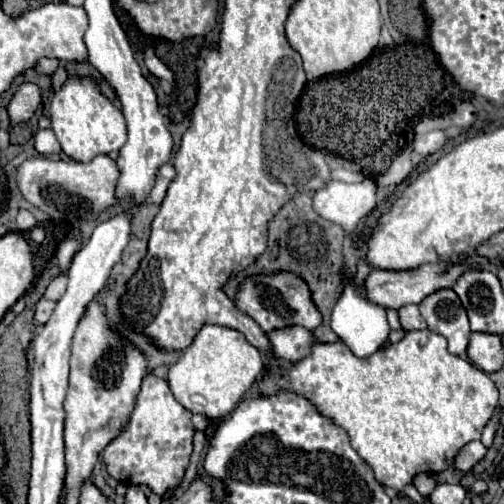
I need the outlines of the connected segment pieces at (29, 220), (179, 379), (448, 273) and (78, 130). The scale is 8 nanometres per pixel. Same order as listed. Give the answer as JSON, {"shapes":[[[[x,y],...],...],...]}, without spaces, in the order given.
{"shapes":[[[[19,210],[19,214],[17,214],[17,228],[21,230],[21,232],[25,232],[25,230],[33,230],[35,228],[35,218],[33,218],[33,214],[31,212],[27,212],[27,210]]],[[[205,324],[193,344],[181,352],[177,364],[169,368],[169,386],[175,398],[191,412],[201,412],[211,420],[227,416],[243,394],[263,372],[265,362],[257,348],[239,330]]],[[[423,264],[413,270],[403,270],[403,272],[391,272],[391,270],[371,270],[367,280],[365,280],[365,296],[369,302],[379,304],[383,308],[395,308],[399,310],[401,306],[407,304],[419,304],[425,296],[433,294],[439,288],[449,288],[455,284],[459,274],[469,270],[471,266],[457,264],[453,268],[445,268],[443,264]]],[[[69,78],[50,105],[51,126],[61,150],[75,162],[91,162],[99,154],[121,150],[127,142],[127,124],[123,112],[107,100],[91,78]]]]}

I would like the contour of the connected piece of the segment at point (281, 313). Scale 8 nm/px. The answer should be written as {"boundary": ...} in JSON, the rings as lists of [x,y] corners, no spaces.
{"boundary":[[[271,274],[271,276],[253,276],[247,278],[237,294],[237,308],[249,314],[263,330],[277,330],[289,326],[303,326],[315,330],[321,324],[321,314],[309,298],[309,288],[295,274]]]}

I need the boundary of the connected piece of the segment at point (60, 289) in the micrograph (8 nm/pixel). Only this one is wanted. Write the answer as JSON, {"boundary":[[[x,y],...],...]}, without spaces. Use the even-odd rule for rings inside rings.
{"boundary":[[[59,274],[57,278],[51,280],[51,284],[47,286],[45,290],[45,298],[49,300],[59,300],[63,294],[65,294],[65,288],[67,288],[67,274]]]}

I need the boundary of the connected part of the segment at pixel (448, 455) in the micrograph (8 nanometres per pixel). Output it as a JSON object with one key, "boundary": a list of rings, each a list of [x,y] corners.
{"boundary":[[[413,330],[413,332],[407,332],[407,334],[403,336],[403,340],[399,340],[397,344],[387,344],[387,346],[383,346],[381,350],[377,350],[375,354],[371,354],[369,358],[357,358],[357,356],[353,356],[351,350],[349,350],[343,342],[335,342],[335,344],[319,344],[319,342],[317,342],[317,344],[313,346],[311,356],[303,358],[301,362],[295,362],[289,372],[277,374],[277,372],[271,368],[269,374],[261,380],[259,390],[261,390],[263,394],[273,394],[273,392],[277,392],[277,390],[293,390],[295,394],[301,394],[301,396],[309,398],[309,400],[317,406],[317,410],[321,410],[321,414],[333,418],[333,422],[337,422],[341,428],[345,428],[347,434],[351,432],[351,446],[353,446],[353,450],[371,466],[371,470],[373,470],[377,482],[383,484],[383,486],[395,488],[395,490],[401,490],[405,484],[411,484],[413,476],[419,474],[419,472],[439,474],[439,472],[447,470],[447,468],[453,464],[455,456],[459,454],[459,450],[461,450],[465,444],[469,444],[471,440],[481,438],[481,432],[483,432],[487,420],[491,418],[491,414],[493,414],[493,410],[495,410],[495,406],[497,406],[497,402],[499,402],[499,392],[497,392],[495,382],[493,382],[483,370],[479,370],[475,364],[471,364],[469,360],[463,360],[463,358],[459,358],[459,356],[455,356],[455,354],[449,354],[447,344],[445,344],[445,338],[443,338],[441,334],[431,332],[431,330]]]}

